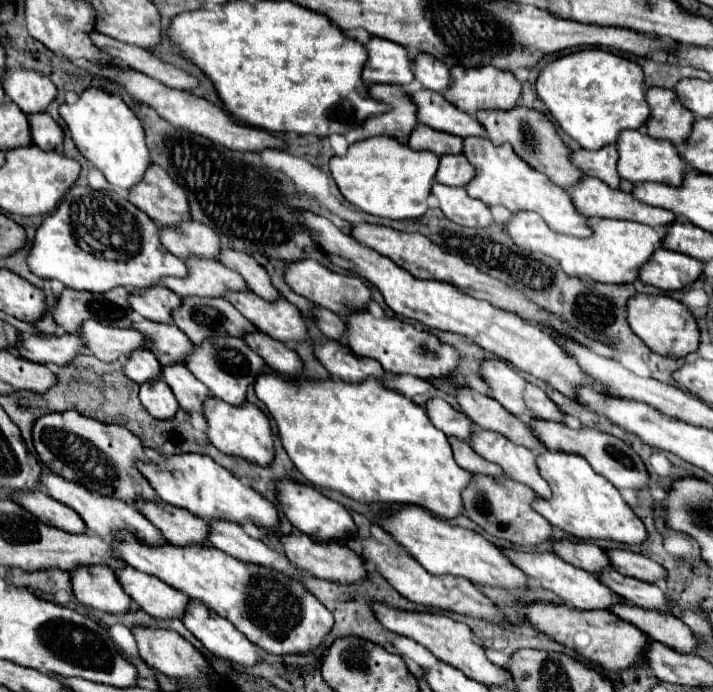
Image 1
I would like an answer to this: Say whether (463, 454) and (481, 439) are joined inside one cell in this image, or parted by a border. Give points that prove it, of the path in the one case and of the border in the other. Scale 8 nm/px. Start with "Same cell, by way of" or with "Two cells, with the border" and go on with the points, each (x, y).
Two cells, with the border (469, 441), (476, 454), (485, 458), (488, 462), (493, 462), (500, 466), (503, 475)

